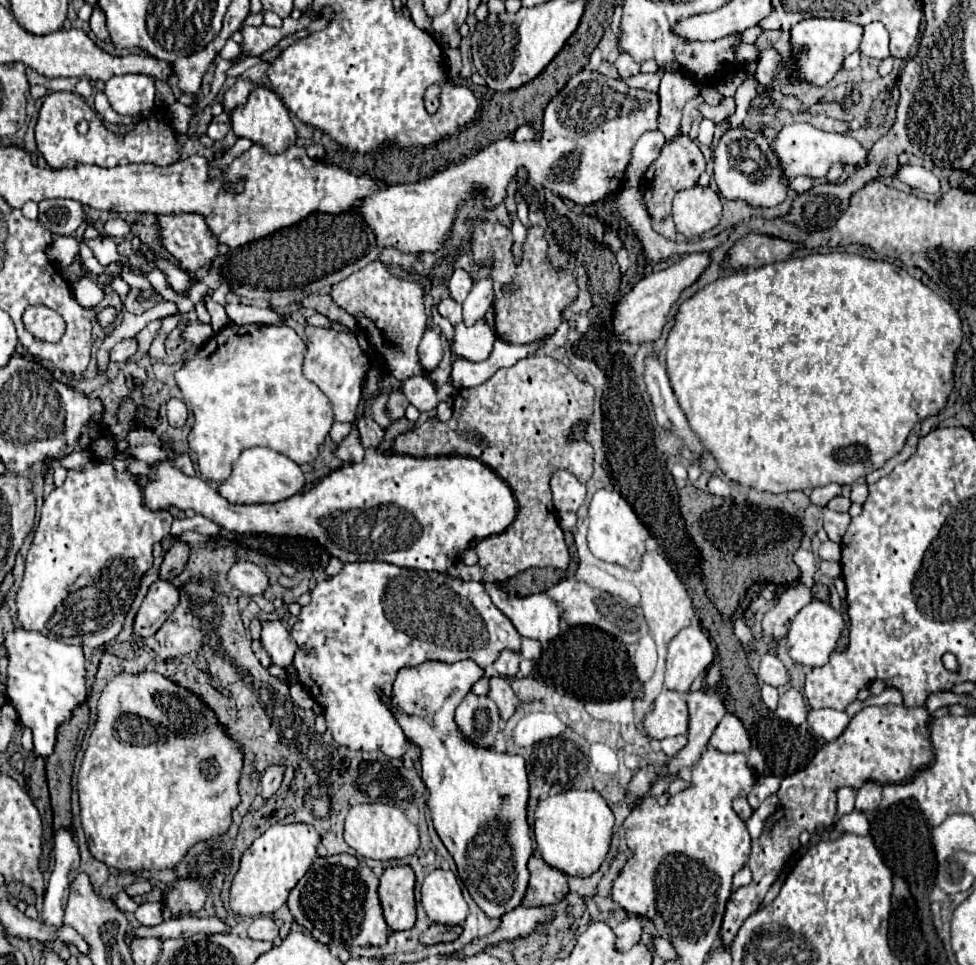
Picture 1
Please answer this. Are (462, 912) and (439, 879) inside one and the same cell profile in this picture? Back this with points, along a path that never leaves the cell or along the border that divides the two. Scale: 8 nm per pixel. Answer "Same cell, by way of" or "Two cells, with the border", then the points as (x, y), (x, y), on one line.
Same cell, by way of (457, 909)

